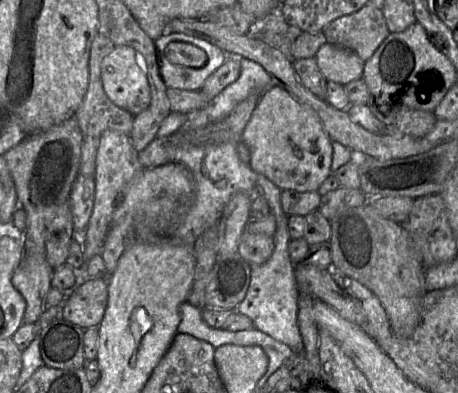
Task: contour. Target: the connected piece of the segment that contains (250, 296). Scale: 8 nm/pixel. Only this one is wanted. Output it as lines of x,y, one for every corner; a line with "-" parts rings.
277,227
273,235
274,250
263,264
250,266
250,283
245,298
235,311
249,317
254,327
275,340
289,346
294,352
303,352
303,341
297,322
300,292
294,277
295,266
290,260
288,227

